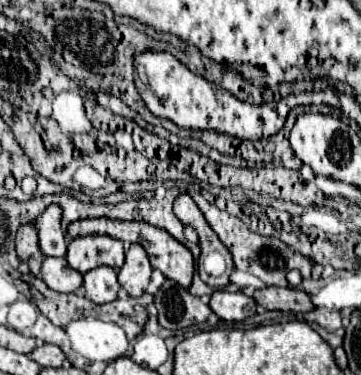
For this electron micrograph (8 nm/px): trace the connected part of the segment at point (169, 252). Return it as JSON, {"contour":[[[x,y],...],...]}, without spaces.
{"contour":[[[89,218],[89,220],[71,222],[71,226],[67,226],[67,232],[71,238],[87,236],[87,234],[107,234],[111,238],[117,238],[117,240],[123,240],[129,244],[137,242],[147,250],[151,266],[161,270],[165,278],[179,282],[179,286],[183,286],[183,288],[191,286],[191,278],[193,278],[193,270],[195,270],[191,252],[181,242],[177,242],[173,236],[169,236],[165,230],[159,230],[147,222],[121,222],[121,220],[111,220],[111,218]]]}

